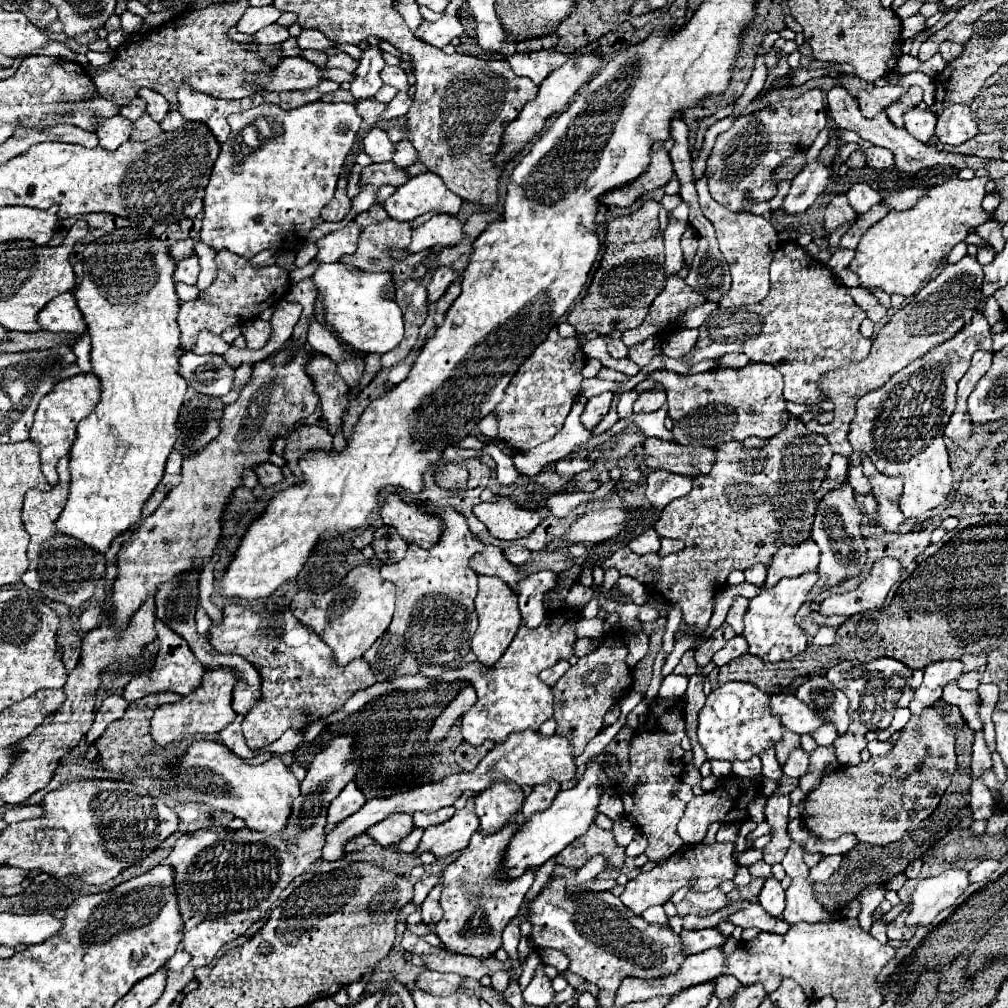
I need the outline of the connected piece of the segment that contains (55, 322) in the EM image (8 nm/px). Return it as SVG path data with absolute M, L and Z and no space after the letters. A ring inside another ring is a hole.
M71 292L59 294L55 300L51 300L51 304L39 312L37 322L43 330L51 332L85 332L85 322Z

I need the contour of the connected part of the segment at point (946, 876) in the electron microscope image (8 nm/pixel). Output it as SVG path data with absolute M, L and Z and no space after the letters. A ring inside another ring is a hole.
M945 870L939 876L919 880L909 900L911 910L905 918L905 924L909 928L931 924L941 910L955 904L967 886L969 880L965 870Z

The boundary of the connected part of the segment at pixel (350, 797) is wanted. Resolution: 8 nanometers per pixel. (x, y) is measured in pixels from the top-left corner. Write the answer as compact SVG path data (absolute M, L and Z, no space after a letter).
M349 782L349 784L341 790L341 794L331 802L329 814L327 814L327 822L329 822L329 824L339 824L339 822L343 822L347 816L351 816L353 812L357 812L363 804L365 804L365 796L363 796L361 790L355 786L355 782Z

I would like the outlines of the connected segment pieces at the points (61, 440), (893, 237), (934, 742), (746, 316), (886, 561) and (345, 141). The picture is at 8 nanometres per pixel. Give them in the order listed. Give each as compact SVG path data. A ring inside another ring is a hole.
M77 374L73 378L59 382L47 396L41 398L35 412L35 422L31 426L31 440L41 444L41 470L51 486L59 482L59 476L55 472L57 460L71 452L71 444L77 436L77 424L93 412L95 402L99 404L99 392L101 388L95 374Z
M989 176L973 178L973 180L949 178L943 184L929 188L917 200L917 204L913 208L903 210L903 212L889 212L883 220L873 224L863 234L863 238L855 250L855 258L849 264L849 270L853 270L859 276L859 282L861 282L859 286L869 292L883 290L887 294L901 294L901 296L917 294L921 284L925 282L925 278L929 278L929 266L935 266L941 260L945 260L955 244L963 242L975 226L987 222L987 214L981 210L981 200L985 196L987 180L989 180Z
M927 708L921 716L911 716L889 754L871 756L869 762L841 766L837 772L821 776L819 786L805 798L805 826L827 840L853 834L859 842L875 846L897 842L937 808L951 784L955 764L953 730L935 708Z
M781 242L775 258L771 262L771 290L769 294L759 302L751 306L739 306L739 308L723 308L719 306L713 310L703 326L699 328L699 340L693 346L689 354L685 354L681 360L687 366L693 366L701 360L709 358L721 358L729 352L743 352L753 362L765 362L775 366L783 378L785 378L785 400L795 404L819 404L825 400L823 390L819 388L819 380L837 368L841 368L843 360L859 362L867 358L871 350L871 340L865 338L859 332L861 322L865 320L865 312L853 302L853 298L847 294L847 288L825 268L823 262L817 258L811 258L797 242Z
M881 558L873 564L871 574L859 584L857 590L835 594L819 604L819 614L853 616L867 610L879 610L891 586L901 574L901 564L895 558Z
M317 100L295 110L283 110L275 104L261 104L247 112L231 114L227 122L231 126L231 134L221 146L205 190L201 242L213 250L229 250L243 258L253 258L261 250L279 246L279 232L299 238L321 224L323 220L319 212L335 194L345 156L353 148L361 126L355 104L327 104Z

